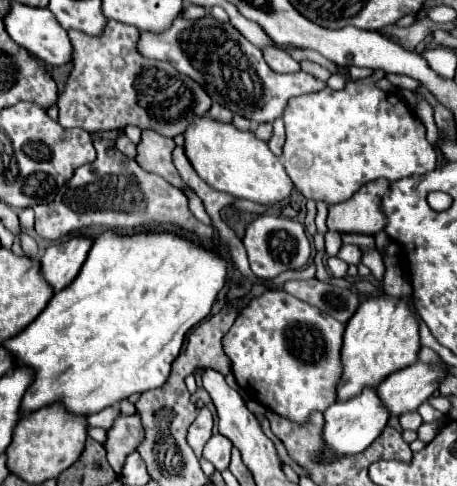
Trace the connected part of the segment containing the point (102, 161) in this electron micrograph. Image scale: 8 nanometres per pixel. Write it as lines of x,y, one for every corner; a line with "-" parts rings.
96,137
94,147
98,157
94,163
78,167
74,175
62,185
52,203
36,205
36,223
34,229
44,239
60,239
72,231
88,229
92,225
102,225
106,229
118,231
142,231
142,229
158,229
162,223
170,221
184,231
194,231
198,239
212,239
214,229
202,225
188,209
186,195
164,181
162,177
144,171
134,159
126,157
116,149
114,141

